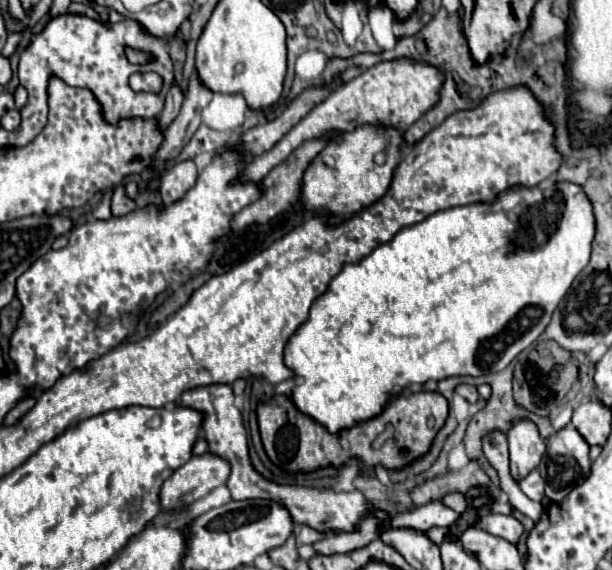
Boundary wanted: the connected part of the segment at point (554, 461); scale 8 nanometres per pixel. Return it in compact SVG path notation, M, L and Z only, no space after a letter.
M574 426L552 434L546 442L546 496L560 502L576 484L590 474L590 446Z

